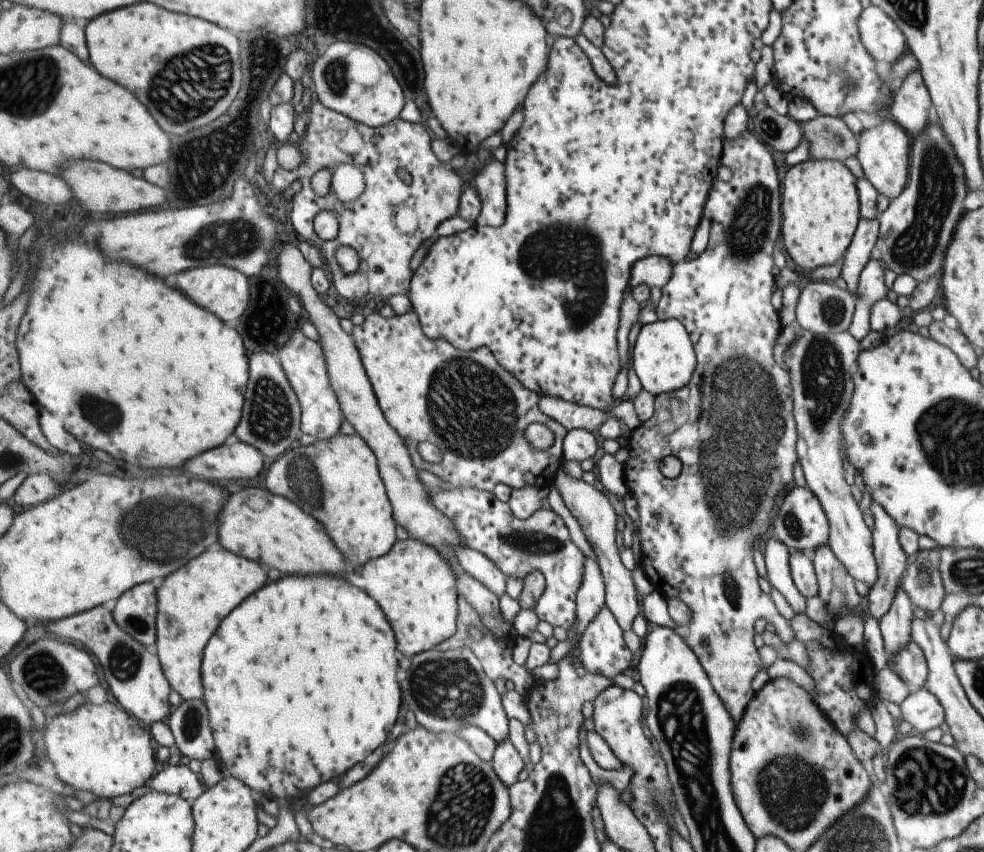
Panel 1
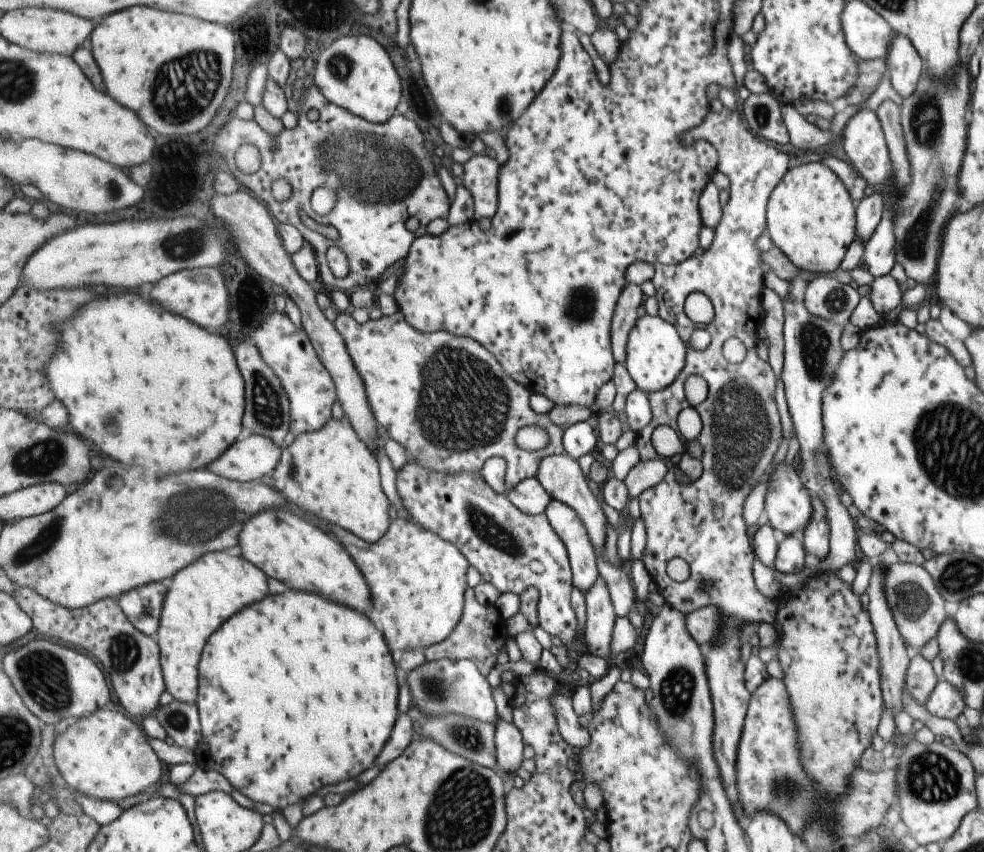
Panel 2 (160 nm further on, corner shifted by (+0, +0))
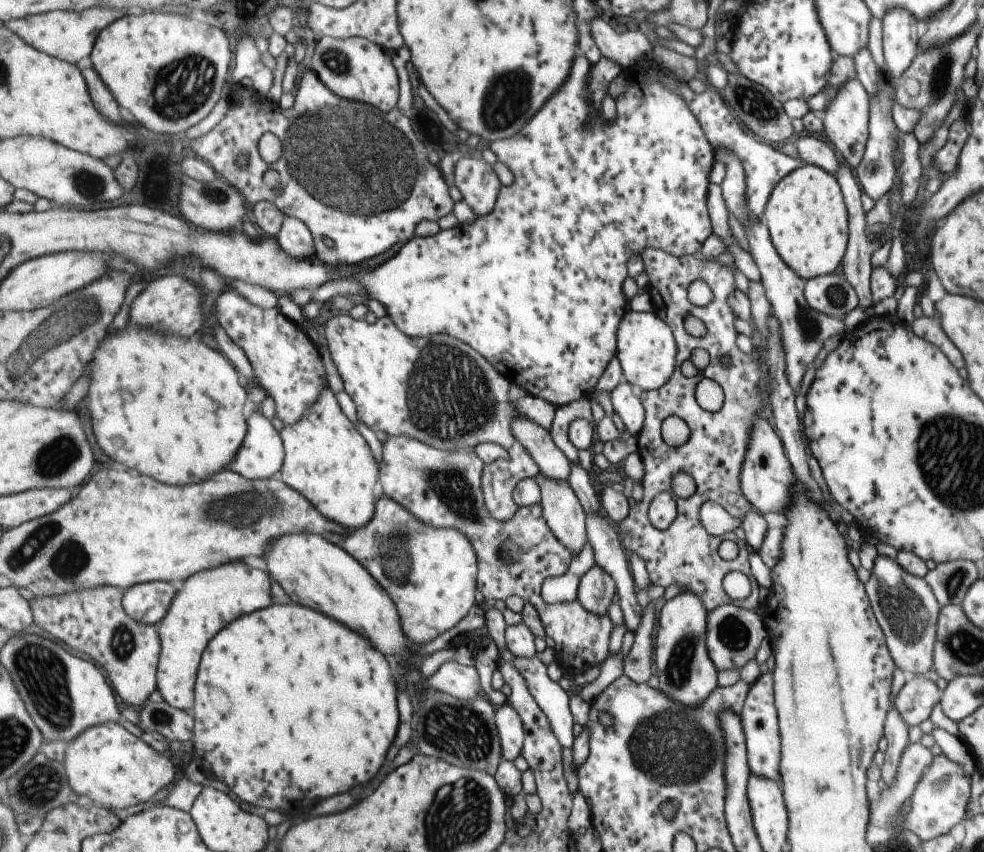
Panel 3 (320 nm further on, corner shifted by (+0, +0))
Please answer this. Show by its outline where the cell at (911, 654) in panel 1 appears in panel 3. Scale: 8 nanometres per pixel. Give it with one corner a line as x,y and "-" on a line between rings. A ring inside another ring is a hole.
915,675
901,685
894,696
894,707
907,727
917,727
929,718
939,700
940,693
935,683
926,680
923,675

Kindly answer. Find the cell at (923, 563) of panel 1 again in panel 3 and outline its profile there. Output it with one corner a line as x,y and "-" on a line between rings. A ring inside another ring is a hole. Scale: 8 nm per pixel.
876,555
868,580
864,583
870,607
884,634
894,666
907,677
923,675
932,669
935,627
940,607
927,583
904,571
895,561

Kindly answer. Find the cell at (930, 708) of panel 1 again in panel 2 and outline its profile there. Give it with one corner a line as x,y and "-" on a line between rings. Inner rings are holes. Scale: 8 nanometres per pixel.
943,679
938,681
923,705
930,715
952,721
962,714
965,706
962,694

